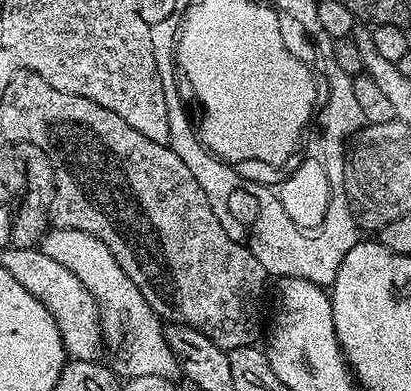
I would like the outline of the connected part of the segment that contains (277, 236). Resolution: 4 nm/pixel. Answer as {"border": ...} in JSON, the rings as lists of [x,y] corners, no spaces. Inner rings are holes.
{"border":[[[331,72],[327,75],[329,95],[327,104],[320,111],[319,126],[321,122],[321,134],[316,134],[316,129],[305,130],[305,148],[307,154],[315,162],[325,162],[327,168],[331,168],[331,176],[334,181],[335,196],[327,196],[323,216],[319,224],[313,228],[299,228],[285,210],[277,206],[277,202],[261,188],[255,188],[261,180],[247,180],[243,187],[251,192],[259,202],[258,219],[248,231],[247,245],[250,252],[263,264],[266,275],[278,274],[278,279],[302,278],[311,280],[315,285],[322,288],[332,287],[337,270],[343,264],[347,252],[359,240],[359,227],[354,218],[349,201],[345,195],[345,160],[342,157],[341,138],[352,139],[353,135],[366,125],[365,117],[355,101],[355,88],[353,87],[354,75],[347,72]]]}

